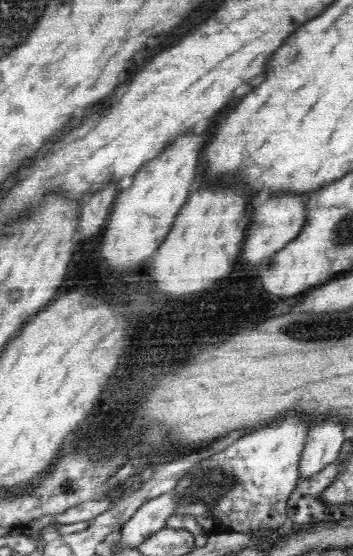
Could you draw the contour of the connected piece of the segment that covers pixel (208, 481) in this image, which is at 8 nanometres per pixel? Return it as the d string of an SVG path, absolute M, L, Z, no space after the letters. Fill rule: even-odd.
M291 415L201 460L173 490L178 499L176 513L192 515L210 534L234 532L238 535L257 529L283 528L289 522L287 501L297 487L299 460L307 435L307 423Z

